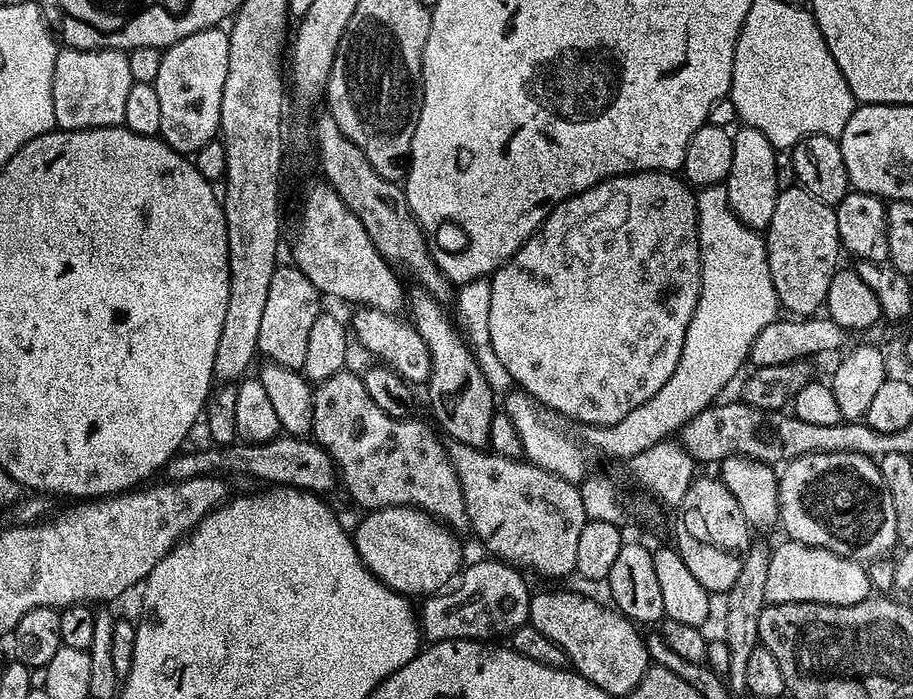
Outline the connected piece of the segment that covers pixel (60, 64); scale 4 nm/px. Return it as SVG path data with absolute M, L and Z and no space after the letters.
M61 47L54 62L52 97L56 128L81 132L83 128L115 128L123 125L126 97L134 83L130 62L123 51L115 48Z

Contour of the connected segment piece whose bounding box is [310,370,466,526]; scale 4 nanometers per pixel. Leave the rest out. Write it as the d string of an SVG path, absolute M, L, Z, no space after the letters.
M351 370L334 374L319 381L312 394L311 439L315 440L336 463L339 483L364 507L364 510L377 508L402 508L411 506L443 522L448 526L464 524L464 499L458 474L448 460L445 441L438 435L431 423L423 424L417 418L396 420L386 410L374 403L374 398L366 394L366 386L359 375Z

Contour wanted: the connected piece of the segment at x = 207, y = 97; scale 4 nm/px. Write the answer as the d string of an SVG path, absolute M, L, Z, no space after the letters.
M220 26L203 28L163 49L163 53L155 83L162 110L160 136L175 152L195 154L206 142L217 139L220 131L222 86L226 86L230 62L228 33Z

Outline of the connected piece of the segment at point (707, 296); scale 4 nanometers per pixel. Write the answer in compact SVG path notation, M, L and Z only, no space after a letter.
M715 184L709 188L701 188L696 197L696 229L700 243L700 297L698 306L692 315L690 326L686 330L686 338L682 342L682 354L678 358L678 366L674 366L674 374L666 378L666 386L654 394L642 406L630 410L622 422L601 426L599 424L577 424L567 416L561 416L552 408L534 399L529 392L512 390L503 397L502 411L514 422L514 430L518 430L518 438L522 442L523 459L530 464L537 464L542 470L554 474L563 480L580 482L589 475L592 463L604 455L608 460L629 462L636 454L648 450L656 443L662 443L675 437L684 428L690 418L702 414L702 410L712 407L716 396L736 375L740 367L746 364L748 352L752 349L754 338L772 320L778 316L778 301L774 282L770 278L768 265L768 249L763 235L755 228L748 228L736 217L728 201L728 190L724 184Z

